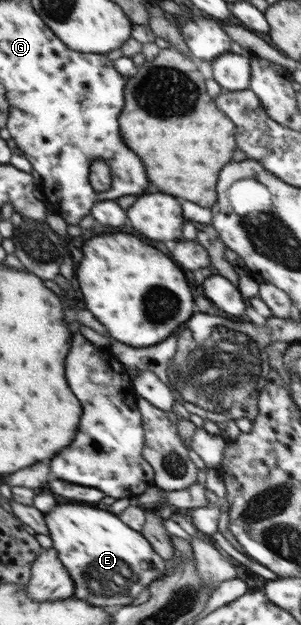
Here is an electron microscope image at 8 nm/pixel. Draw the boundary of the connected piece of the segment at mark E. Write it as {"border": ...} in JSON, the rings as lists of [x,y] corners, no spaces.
{"border":[[[62,503],[44,513],[44,523],[48,527],[51,547],[57,549],[61,563],[73,579],[73,597],[96,607],[130,605],[130,601],[164,569],[162,557],[152,551],[140,532],[128,529],[108,511]]]}

